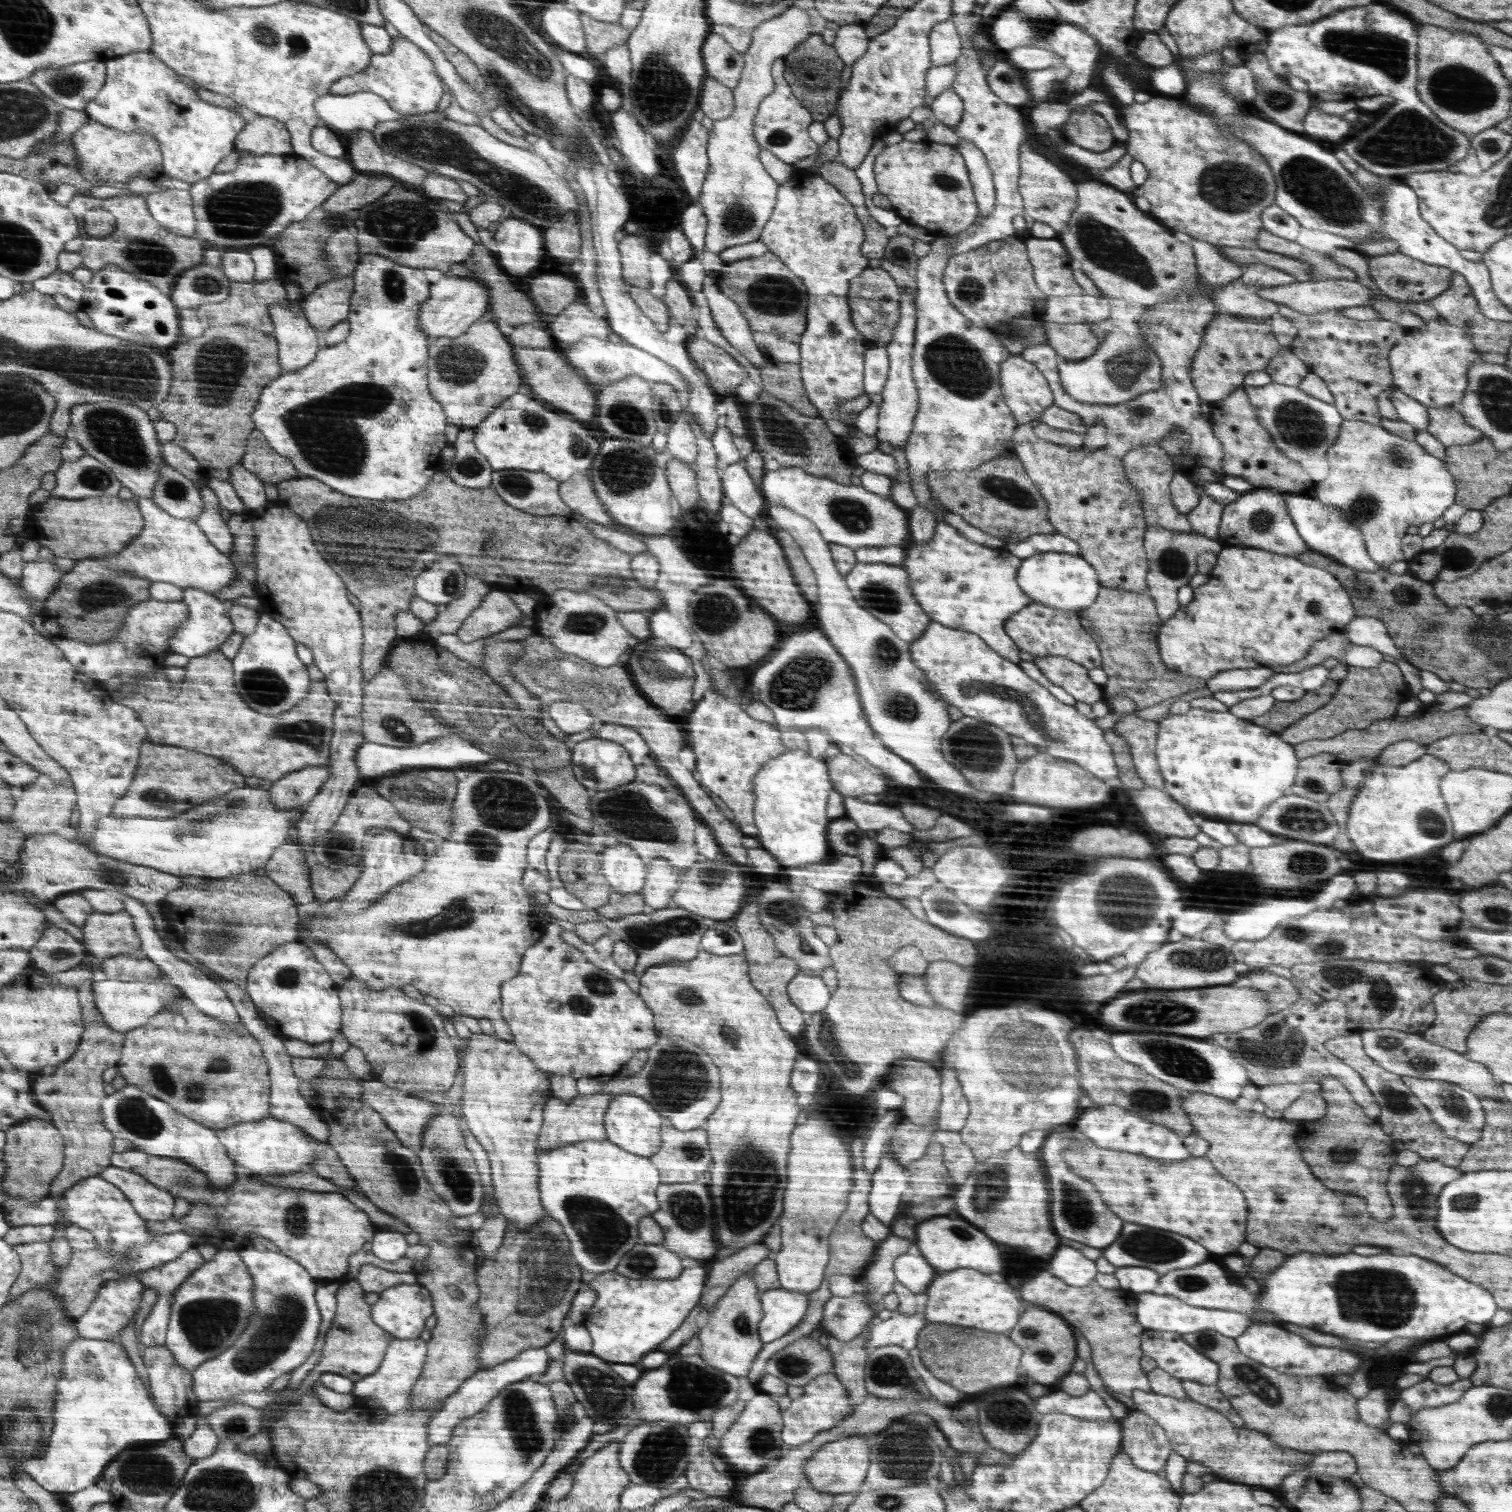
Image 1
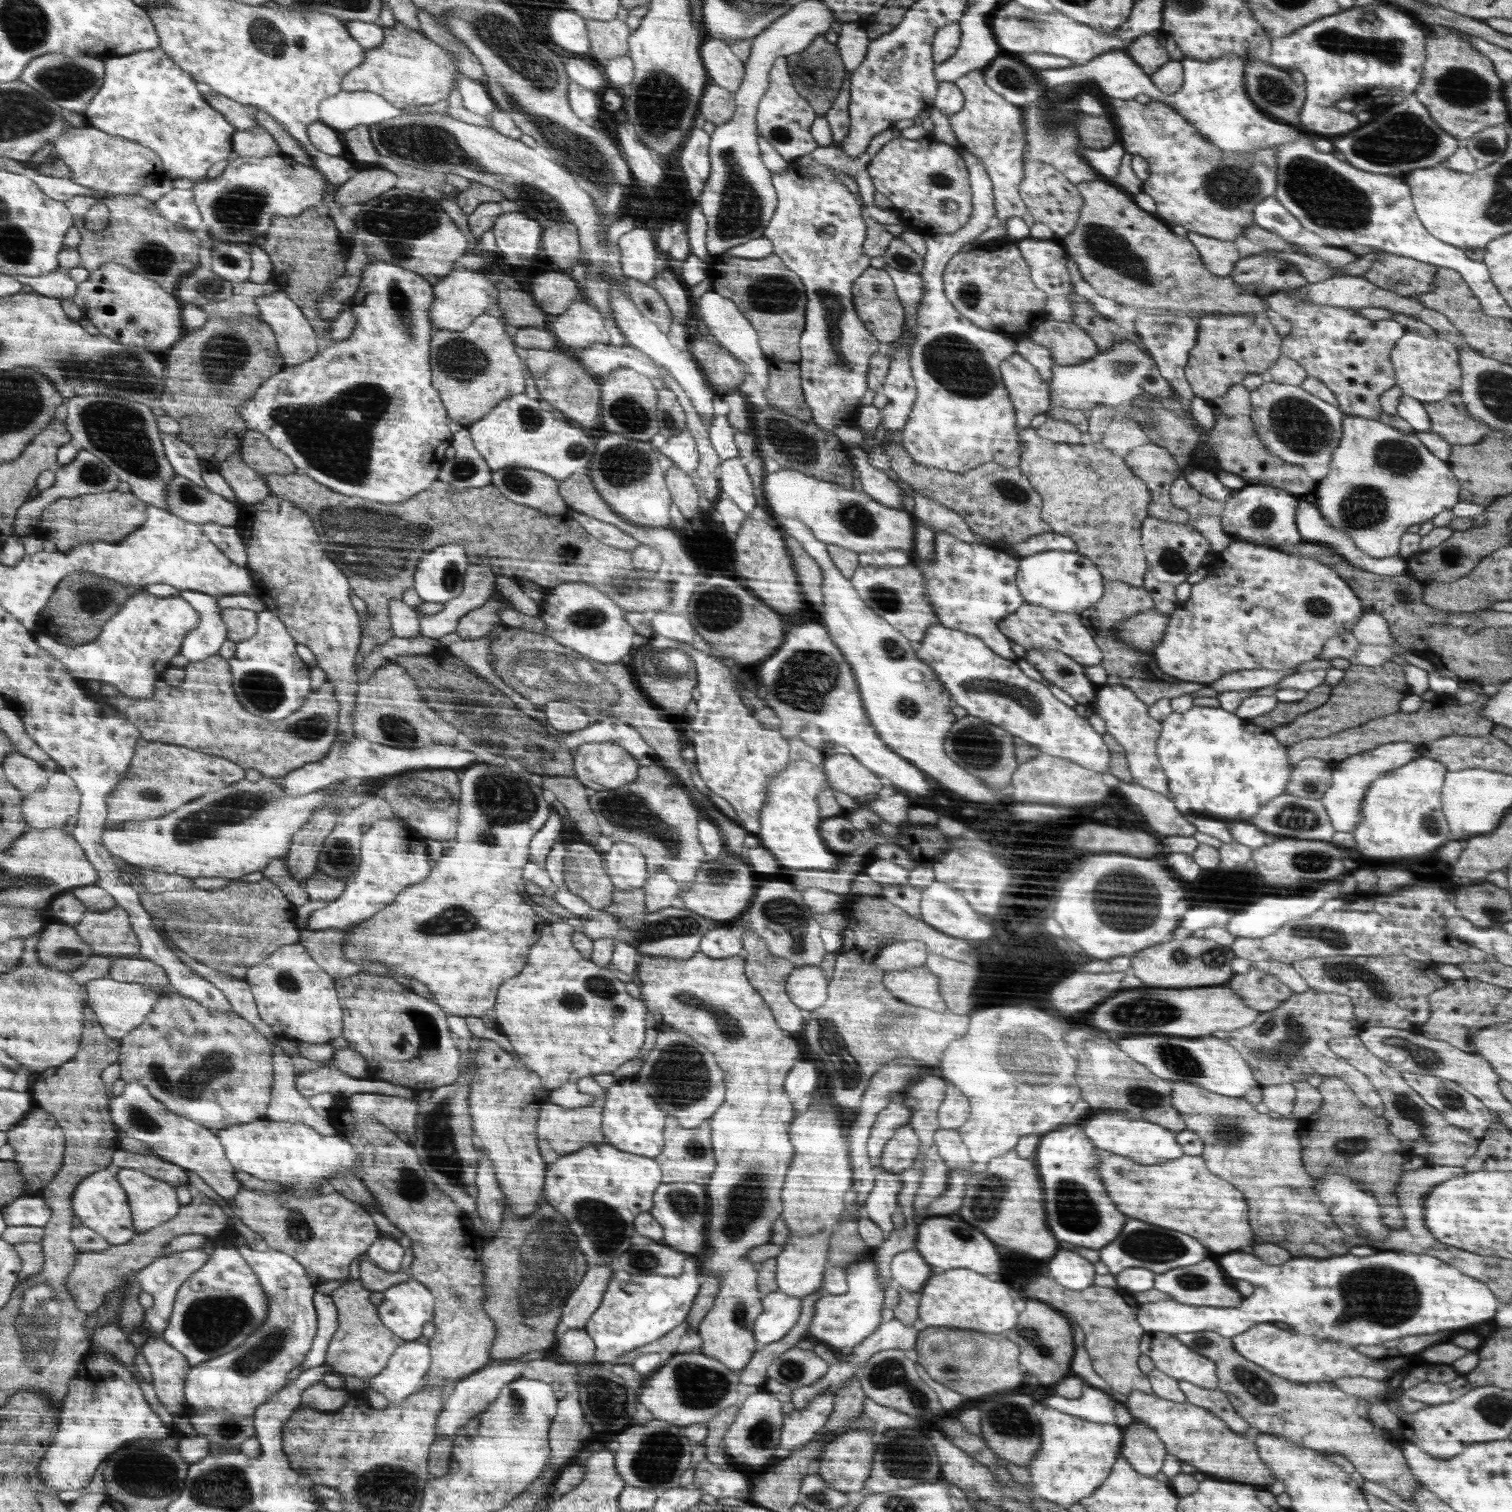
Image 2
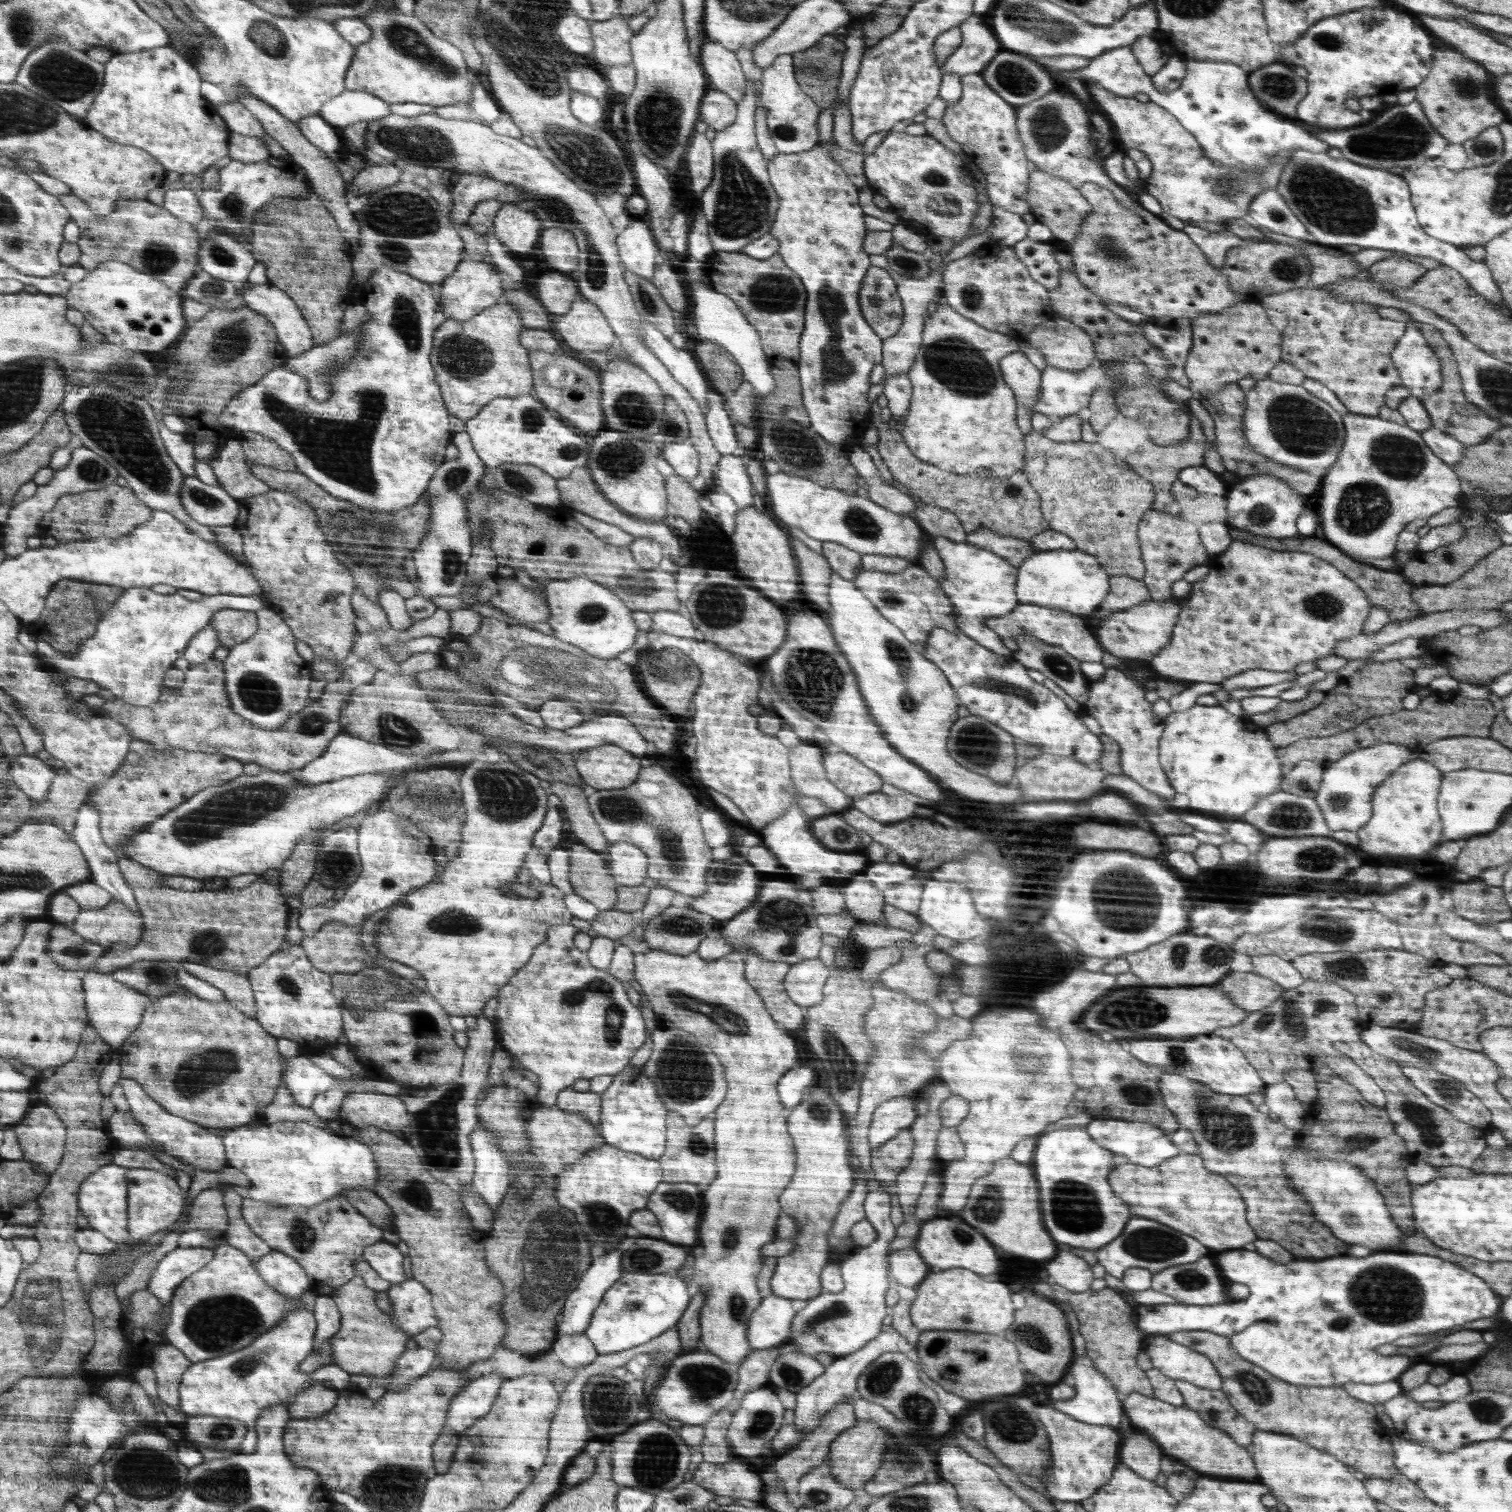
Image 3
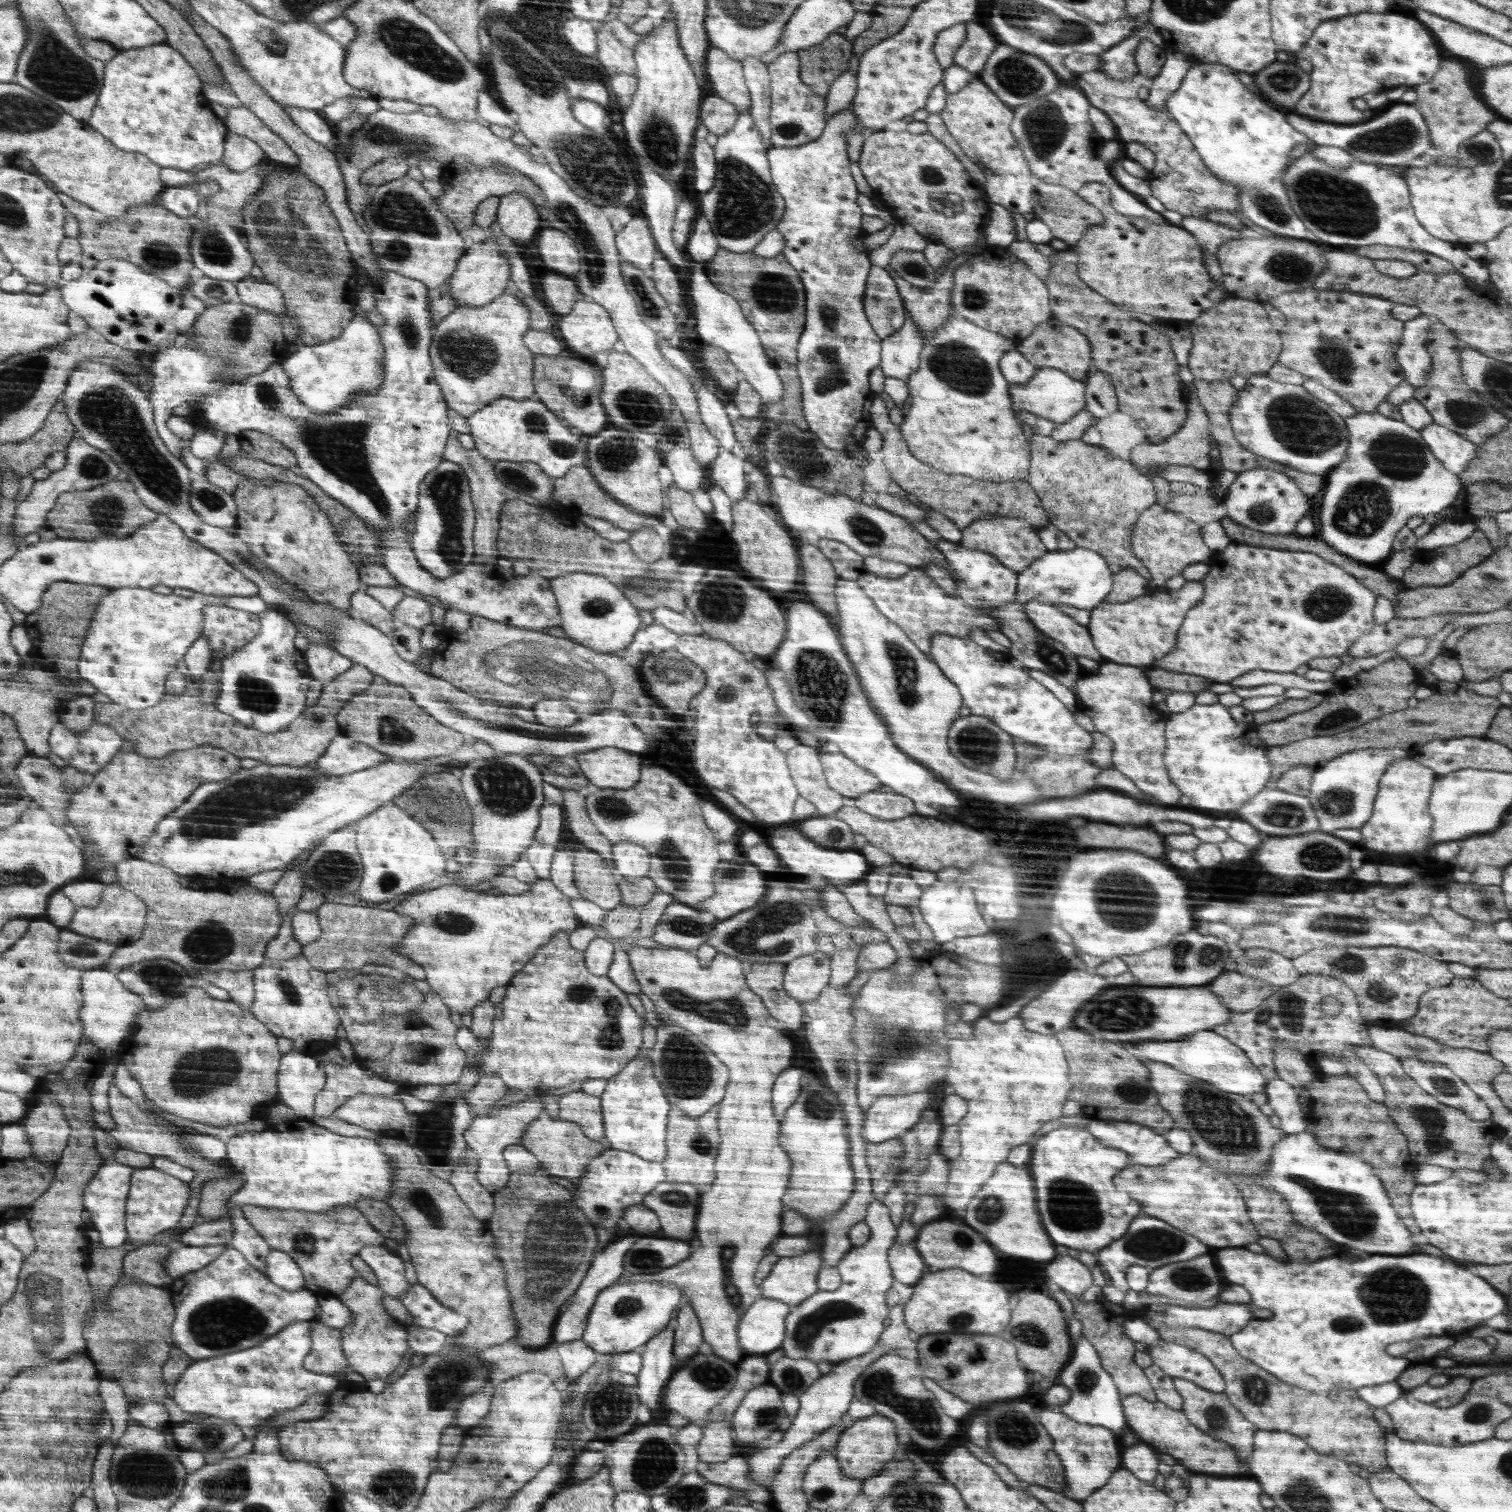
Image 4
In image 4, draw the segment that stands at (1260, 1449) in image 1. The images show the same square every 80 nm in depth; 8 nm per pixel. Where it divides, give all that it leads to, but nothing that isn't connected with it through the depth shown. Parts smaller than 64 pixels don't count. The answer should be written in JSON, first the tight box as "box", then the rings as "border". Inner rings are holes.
{"box":[1121,1394,1249,1476],"border":[[[1132,1394],[1121,1399],[1127,1427],[1130,1428],[1140,1441],[1154,1447],[1158,1453],[1170,1454],[1179,1464],[1185,1466],[1193,1474],[1198,1472],[1210,1472],[1210,1474],[1222,1474],[1236,1476],[1248,1476],[1249,1466],[1247,1461],[1241,1462],[1236,1456],[1235,1449],[1216,1440],[1196,1428],[1186,1418],[1182,1410],[1174,1410],[1160,1401],[1148,1402],[1140,1395]]]}

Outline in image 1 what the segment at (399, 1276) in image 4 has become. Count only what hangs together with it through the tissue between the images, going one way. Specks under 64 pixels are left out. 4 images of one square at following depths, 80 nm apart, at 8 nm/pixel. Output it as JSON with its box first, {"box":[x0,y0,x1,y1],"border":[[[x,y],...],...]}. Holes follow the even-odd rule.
{"box":[367,1229,410,1262],"border":[[[388,1229],[376,1230],[375,1236],[367,1246],[372,1255],[386,1262],[396,1262],[405,1257],[410,1248],[406,1235]]]}

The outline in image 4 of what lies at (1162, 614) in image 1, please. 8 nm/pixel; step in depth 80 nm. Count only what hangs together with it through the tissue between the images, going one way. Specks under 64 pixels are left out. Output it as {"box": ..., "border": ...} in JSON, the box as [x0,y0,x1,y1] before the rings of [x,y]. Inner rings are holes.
{"box":[1131,504,1211,592],"border":[[[1158,504],[1140,513],[1138,520],[1133,524],[1131,542],[1134,556],[1140,559],[1152,574],[1152,581],[1148,582],[1151,592],[1166,591],[1168,578],[1180,575],[1189,564],[1206,562],[1211,556],[1211,551],[1204,544],[1199,524]]]}

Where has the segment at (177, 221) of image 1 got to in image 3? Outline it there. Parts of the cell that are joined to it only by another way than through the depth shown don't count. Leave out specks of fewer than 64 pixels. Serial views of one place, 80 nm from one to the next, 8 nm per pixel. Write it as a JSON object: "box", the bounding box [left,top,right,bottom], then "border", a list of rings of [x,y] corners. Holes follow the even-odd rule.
{"box":[161,188,203,224],"border":[[[180,188],[169,190],[161,207],[167,209],[176,218],[192,224],[198,224],[203,218],[203,207],[196,202],[197,190]]]}

